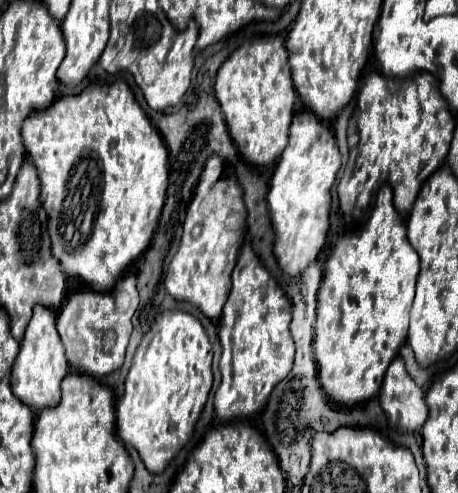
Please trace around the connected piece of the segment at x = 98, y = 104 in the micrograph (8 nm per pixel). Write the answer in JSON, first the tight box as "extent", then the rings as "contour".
{"extent":[21,82,169,292],"contour":[[[121,82],[121,84],[111,84],[111,86],[107,86],[107,84],[91,84],[77,96],[65,96],[65,98],[55,100],[47,110],[39,110],[33,116],[25,118],[21,134],[23,134],[23,144],[25,144],[25,150],[27,150],[27,156],[35,164],[37,174],[39,174],[41,204],[45,208],[47,216],[49,216],[49,234],[51,234],[53,256],[61,262],[63,272],[67,276],[75,276],[75,278],[83,280],[95,292],[109,292],[109,288],[115,286],[115,282],[123,276],[123,272],[149,246],[151,236],[153,236],[153,232],[157,228],[157,220],[159,220],[161,208],[165,204],[165,190],[167,190],[167,182],[169,182],[169,160],[167,160],[167,148],[165,148],[159,132],[155,130],[151,120],[145,116],[141,106],[135,102],[129,86]]]}

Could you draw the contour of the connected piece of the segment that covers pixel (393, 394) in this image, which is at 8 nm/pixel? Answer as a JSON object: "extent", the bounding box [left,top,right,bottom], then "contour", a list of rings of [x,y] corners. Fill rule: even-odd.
{"extent":[381,356,427,432],"contour":[[[397,356],[381,386],[381,406],[389,416],[389,424],[397,430],[417,432],[427,420],[427,404],[423,390],[405,370],[405,362]]]}

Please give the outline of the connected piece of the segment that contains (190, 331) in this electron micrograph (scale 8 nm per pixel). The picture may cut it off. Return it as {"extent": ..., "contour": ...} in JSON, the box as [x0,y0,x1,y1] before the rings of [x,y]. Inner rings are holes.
{"extent":[117,312,213,472],"contour":[[[163,312],[161,316],[155,318],[153,326],[143,336],[125,380],[125,394],[117,402],[117,434],[125,444],[133,446],[139,452],[147,470],[163,472],[169,460],[193,436],[195,422],[199,420],[199,414],[207,402],[213,384],[211,362],[213,362],[213,346],[207,338],[203,324],[193,314]]]}

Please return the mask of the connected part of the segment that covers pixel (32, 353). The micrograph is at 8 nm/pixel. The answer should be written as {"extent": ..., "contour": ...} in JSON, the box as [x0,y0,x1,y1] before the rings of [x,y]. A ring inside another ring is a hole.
{"extent":[11,306,69,410],"contour":[[[37,306],[33,308],[33,316],[21,340],[21,352],[13,364],[13,374],[11,374],[13,394],[35,410],[55,406],[61,398],[59,386],[67,372],[69,372],[69,366],[65,360],[65,348],[61,344],[61,336],[57,336],[57,314],[51,308]]]}

